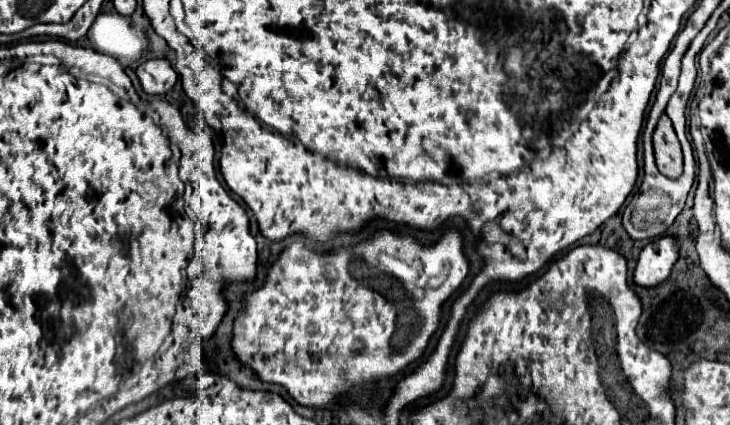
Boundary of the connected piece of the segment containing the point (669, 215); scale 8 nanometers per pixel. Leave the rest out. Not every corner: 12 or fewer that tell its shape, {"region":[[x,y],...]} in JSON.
{"region":[[680,142],[685,170],[663,176],[645,152],[639,192],[623,210],[633,240],[665,234],[695,178],[693,147]]}

